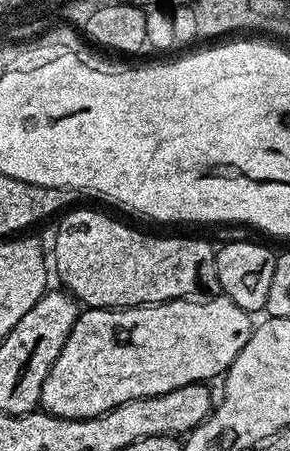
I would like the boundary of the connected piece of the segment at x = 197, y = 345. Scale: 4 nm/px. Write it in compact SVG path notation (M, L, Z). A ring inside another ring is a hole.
M225 296L218 297L207 298L204 302L191 302L195 300L190 297L174 298L172 302L148 302L145 306L124 306L117 310L84 309L77 316L71 329L71 335L67 337L65 346L61 348L61 354L57 356L57 360L53 360L53 368L49 368L49 376L45 376L39 406L46 413L58 418L96 418L129 400L141 400L149 396L173 392L185 384L206 383L211 380L207 378L217 377L216 379L218 379L220 376L226 375L227 369L233 364L233 360L237 360L237 352L241 352L241 348L245 348L245 344L249 340L253 329L253 318L247 311L237 308L237 304L233 304L233 300L229 300Z

